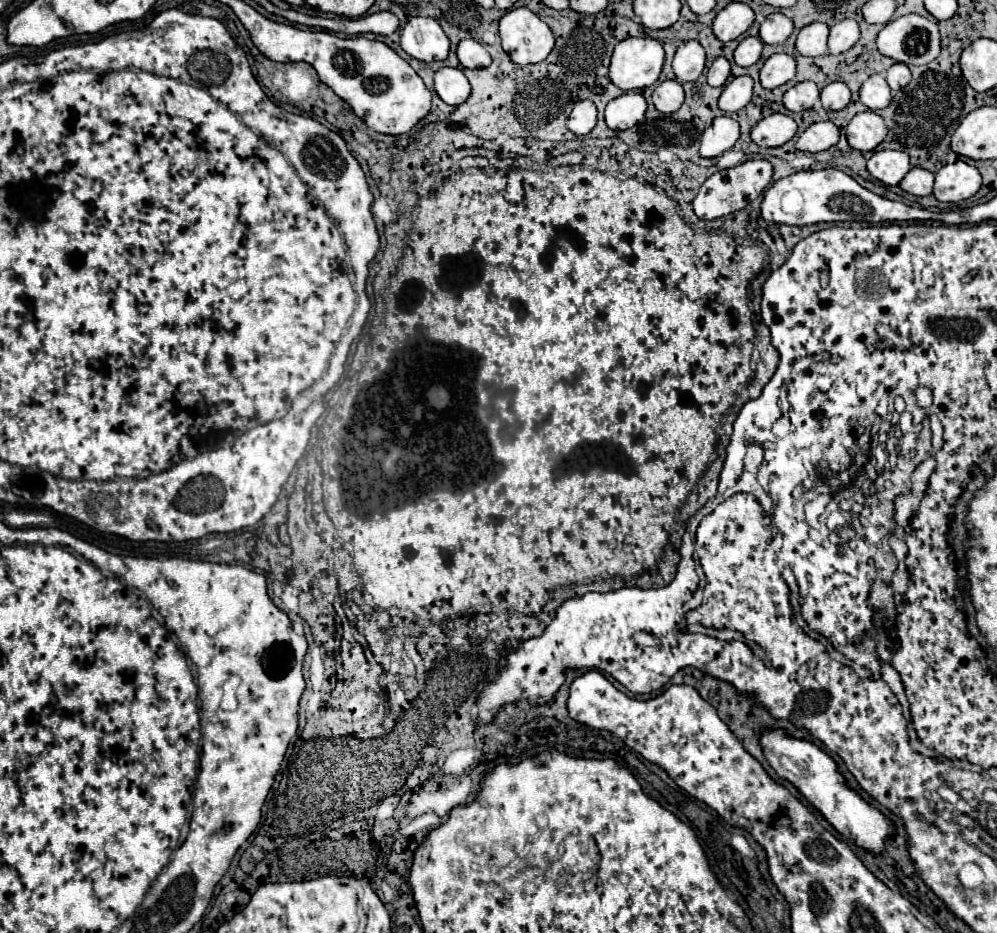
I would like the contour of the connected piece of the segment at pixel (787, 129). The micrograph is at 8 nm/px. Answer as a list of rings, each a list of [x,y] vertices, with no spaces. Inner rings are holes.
[[[771,114],[751,130],[751,140],[763,148],[777,148],[789,142],[795,136],[795,132],[797,124],[793,118],[785,114]]]

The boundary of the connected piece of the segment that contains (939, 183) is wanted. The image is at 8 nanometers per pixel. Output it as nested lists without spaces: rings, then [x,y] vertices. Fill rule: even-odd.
[[[957,160],[955,164],[943,166],[935,174],[933,196],[939,202],[961,202],[977,194],[981,188],[981,174],[975,166]]]

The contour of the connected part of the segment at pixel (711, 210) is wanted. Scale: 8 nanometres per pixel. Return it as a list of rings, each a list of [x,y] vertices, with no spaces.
[[[747,160],[739,166],[727,168],[727,170],[719,170],[713,176],[709,176],[703,186],[699,188],[697,198],[693,200],[693,210],[701,220],[715,220],[715,218],[723,218],[731,212],[737,212],[741,208],[745,208],[751,200],[755,200],[771,182],[771,174],[773,168],[767,160]]]

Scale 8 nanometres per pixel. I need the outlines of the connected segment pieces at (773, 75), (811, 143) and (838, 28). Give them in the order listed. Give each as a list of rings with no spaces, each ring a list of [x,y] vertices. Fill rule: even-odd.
[[[773,54],[765,60],[761,68],[761,86],[763,88],[777,88],[795,78],[795,60],[789,54]]]
[[[815,122],[799,138],[795,148],[801,152],[821,152],[839,142],[839,128],[833,122]]]
[[[841,20],[831,28],[827,46],[829,46],[831,54],[841,54],[841,52],[849,50],[857,40],[859,40],[857,22],[855,20]]]

